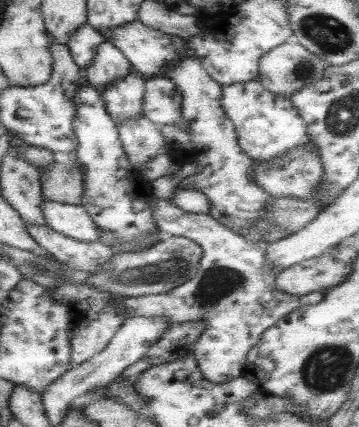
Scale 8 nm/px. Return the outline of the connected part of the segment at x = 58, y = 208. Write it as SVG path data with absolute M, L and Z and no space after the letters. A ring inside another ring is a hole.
M44 197L41 204L47 225L58 234L84 243L100 242L96 224L81 204L58 203Z

